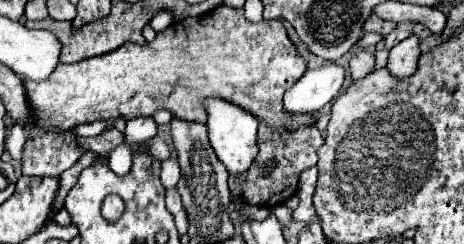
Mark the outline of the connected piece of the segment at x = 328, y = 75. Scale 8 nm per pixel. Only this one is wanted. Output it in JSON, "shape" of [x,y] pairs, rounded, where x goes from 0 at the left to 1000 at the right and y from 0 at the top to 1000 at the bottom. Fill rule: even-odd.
{"shape":[[[703,262],[685,287],[664,287],[647,336],[612,377],[612,451],[625,467],[672,467],[724,402],[741,336],[741,279]]]}

